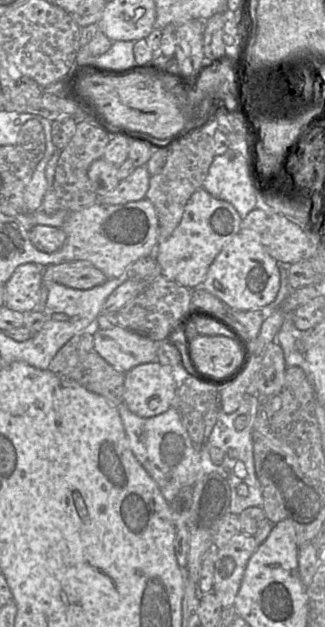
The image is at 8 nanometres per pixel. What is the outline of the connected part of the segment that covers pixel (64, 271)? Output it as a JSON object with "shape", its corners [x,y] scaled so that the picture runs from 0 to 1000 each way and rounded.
{"shape":[[[258,415],[160,421],[132,431],[132,450],[163,448],[228,461],[268,463],[326,447],[311,431]]]}

